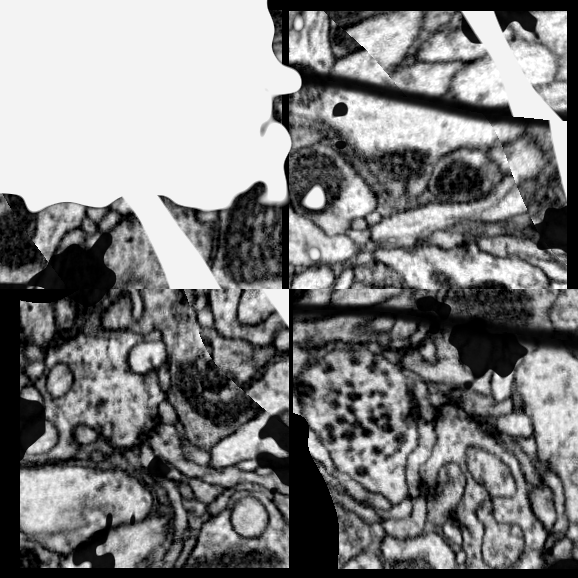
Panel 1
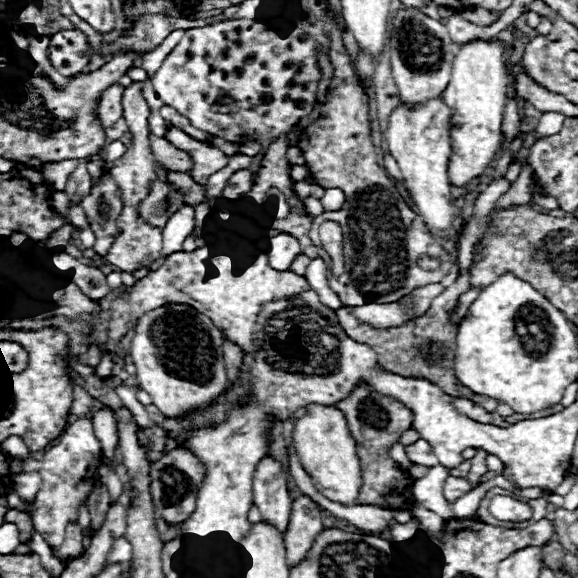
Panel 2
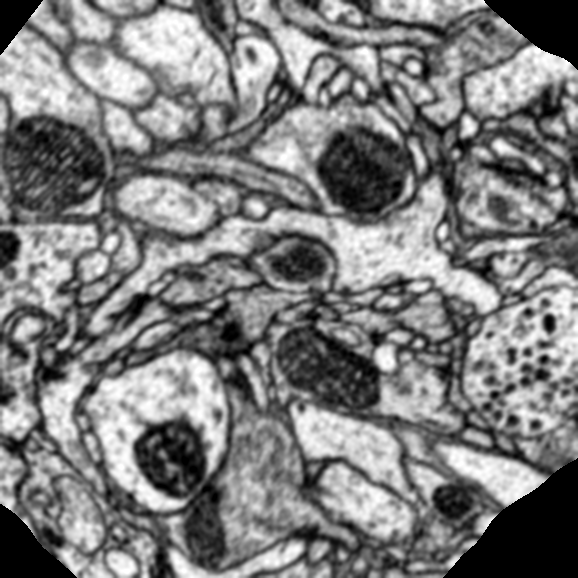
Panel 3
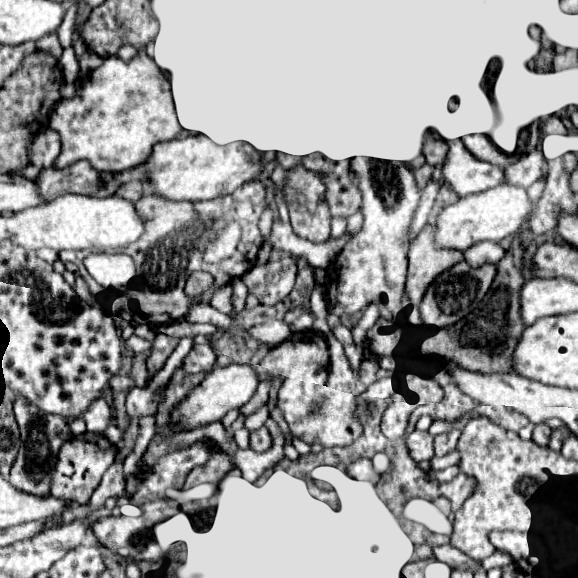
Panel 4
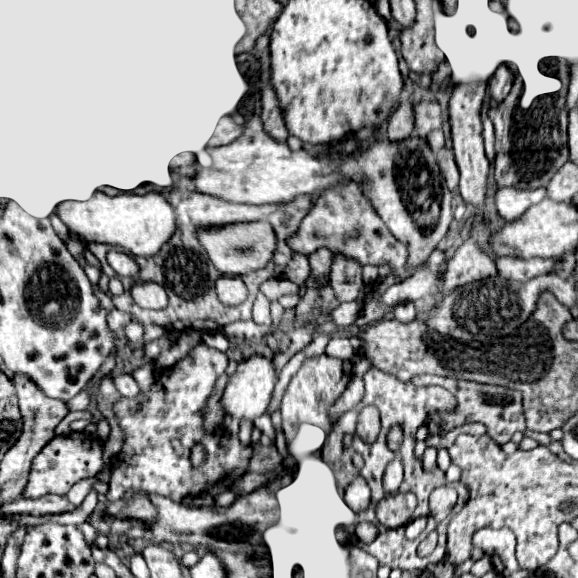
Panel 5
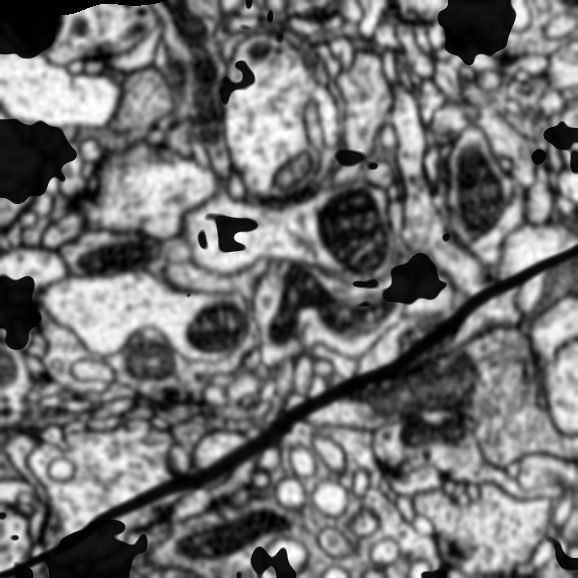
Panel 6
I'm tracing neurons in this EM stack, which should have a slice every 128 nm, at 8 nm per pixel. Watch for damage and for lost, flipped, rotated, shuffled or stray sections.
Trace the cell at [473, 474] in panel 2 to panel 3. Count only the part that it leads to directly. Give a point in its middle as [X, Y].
[19, 264]

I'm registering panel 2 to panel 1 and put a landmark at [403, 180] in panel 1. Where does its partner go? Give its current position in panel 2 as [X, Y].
[172, 430]

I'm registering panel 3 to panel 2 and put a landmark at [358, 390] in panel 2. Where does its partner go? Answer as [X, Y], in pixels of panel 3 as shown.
[224, 271]

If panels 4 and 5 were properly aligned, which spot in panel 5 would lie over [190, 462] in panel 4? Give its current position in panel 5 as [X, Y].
[185, 468]

